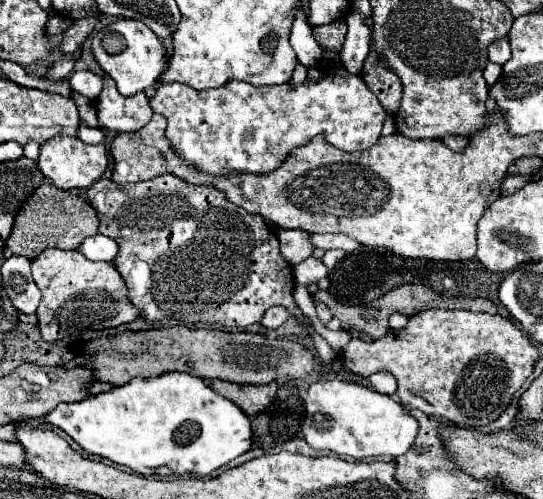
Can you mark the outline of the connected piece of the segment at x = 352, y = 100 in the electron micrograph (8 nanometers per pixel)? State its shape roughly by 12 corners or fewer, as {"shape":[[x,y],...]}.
{"shape":[[360,76],[212,90],[156,82],[166,140],[204,174],[270,174],[316,134],[346,152],[386,110]]}

